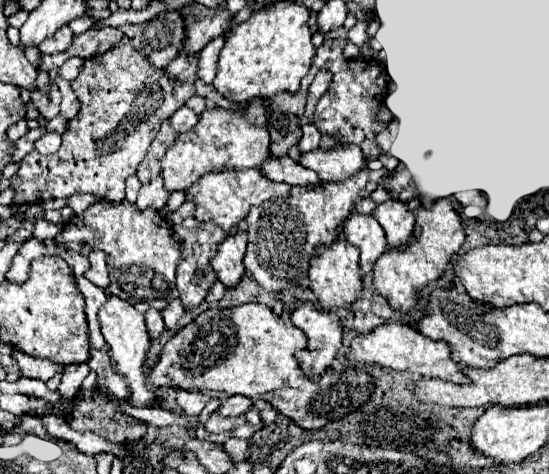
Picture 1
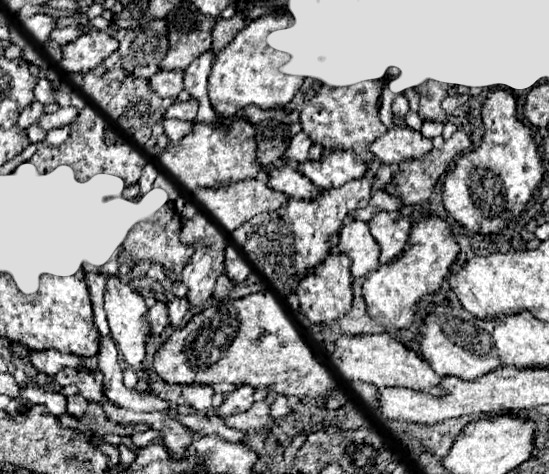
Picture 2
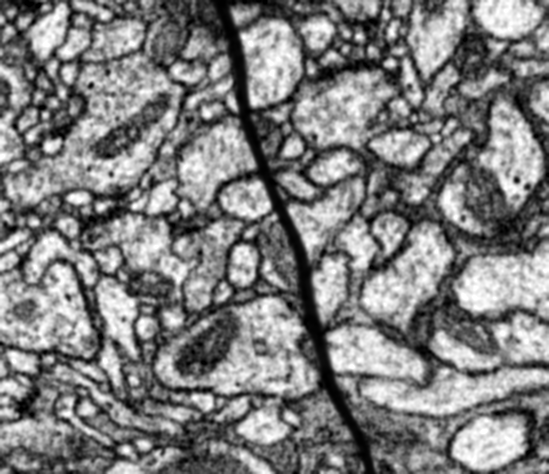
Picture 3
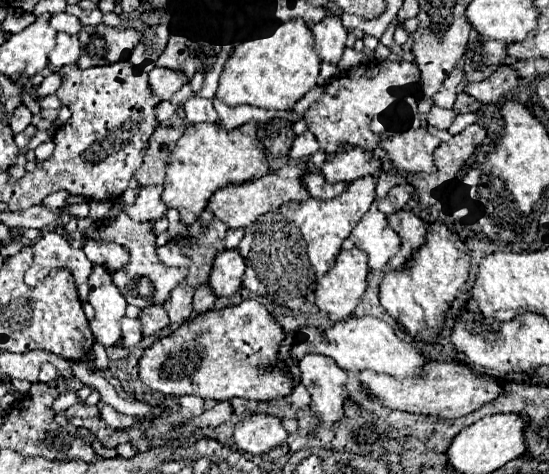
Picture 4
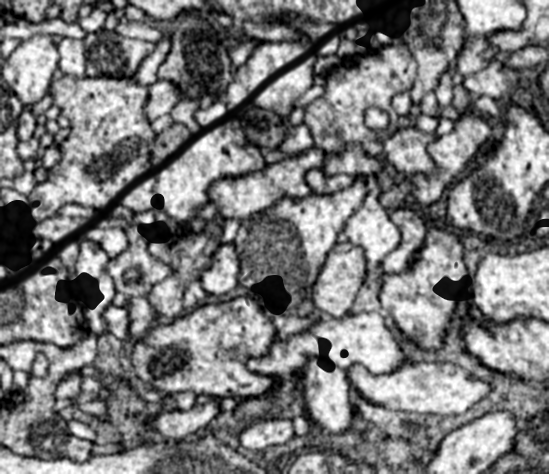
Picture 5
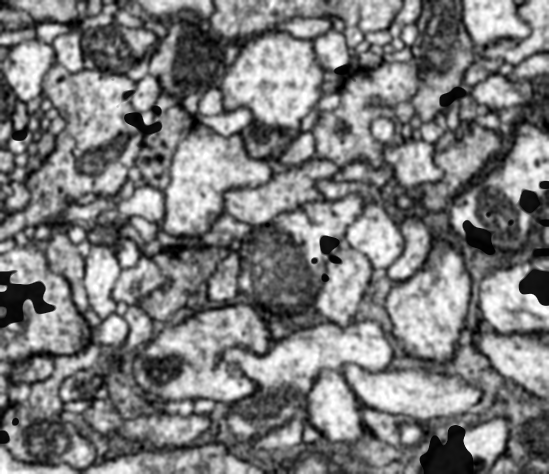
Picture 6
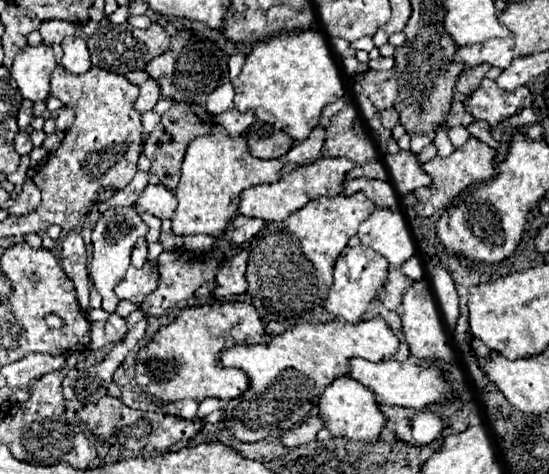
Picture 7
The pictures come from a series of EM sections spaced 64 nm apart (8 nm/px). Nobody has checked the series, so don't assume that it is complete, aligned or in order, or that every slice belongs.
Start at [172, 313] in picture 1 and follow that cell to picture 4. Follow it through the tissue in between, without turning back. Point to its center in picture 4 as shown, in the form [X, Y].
[153, 319]

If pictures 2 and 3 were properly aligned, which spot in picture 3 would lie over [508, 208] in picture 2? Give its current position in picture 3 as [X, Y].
[504, 205]

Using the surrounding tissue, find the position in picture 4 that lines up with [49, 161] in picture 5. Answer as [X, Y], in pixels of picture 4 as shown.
[43, 151]

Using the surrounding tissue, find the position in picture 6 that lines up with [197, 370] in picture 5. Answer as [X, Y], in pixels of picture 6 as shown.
[200, 375]

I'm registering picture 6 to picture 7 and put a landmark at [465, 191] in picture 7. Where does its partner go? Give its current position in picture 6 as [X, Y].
[477, 186]

